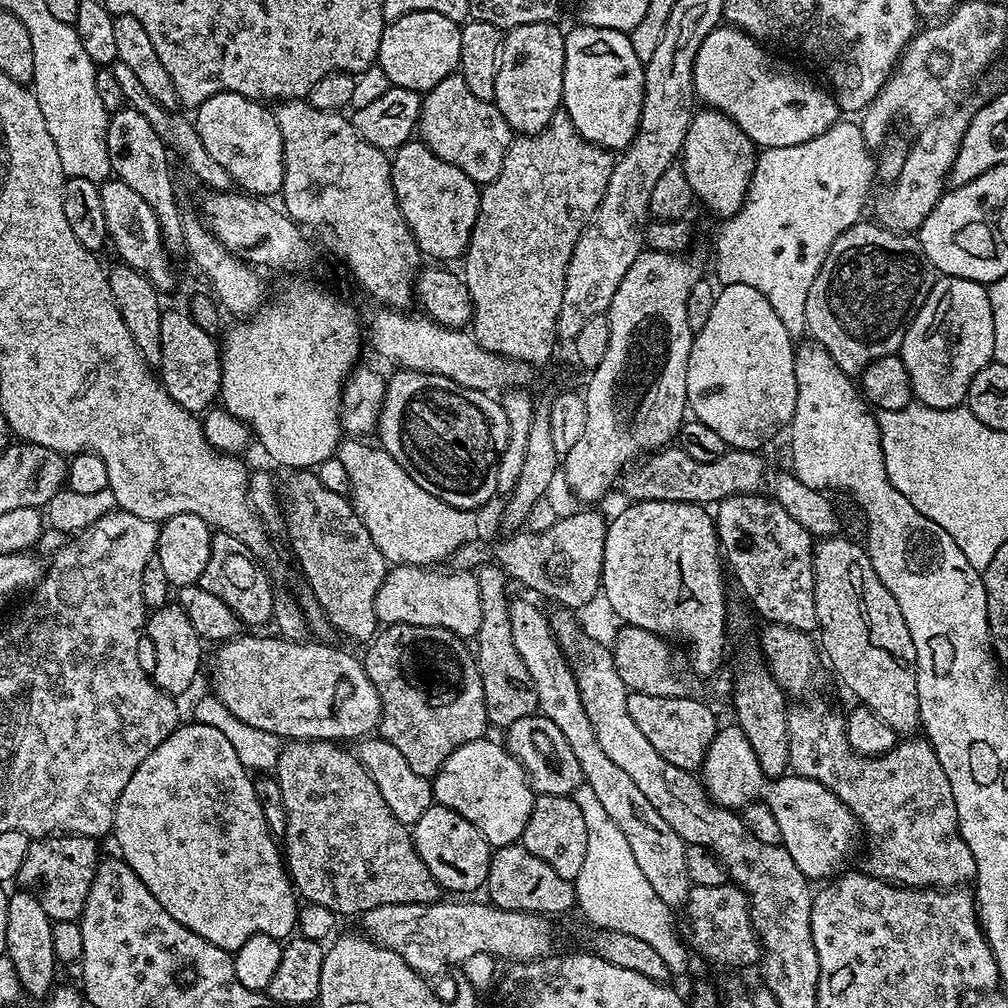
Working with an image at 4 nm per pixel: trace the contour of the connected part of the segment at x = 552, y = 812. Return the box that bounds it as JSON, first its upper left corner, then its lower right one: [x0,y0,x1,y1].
[522,795,586,882]

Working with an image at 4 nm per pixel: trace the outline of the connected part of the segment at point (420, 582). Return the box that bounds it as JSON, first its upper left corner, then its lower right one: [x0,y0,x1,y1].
[374,564,482,638]

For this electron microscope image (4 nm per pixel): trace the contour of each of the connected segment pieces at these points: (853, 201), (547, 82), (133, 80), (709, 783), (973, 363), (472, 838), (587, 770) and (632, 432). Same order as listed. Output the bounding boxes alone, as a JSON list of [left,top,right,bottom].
[[716,118,873,338],[494,23,565,136],[111,61,235,192],[702,726,856,881],[898,275,994,408],[410,802,494,893],[510,599,690,909],[562,250,698,500]]

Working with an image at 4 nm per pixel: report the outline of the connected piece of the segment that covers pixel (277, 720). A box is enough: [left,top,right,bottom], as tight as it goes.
[211,634,380,742]

